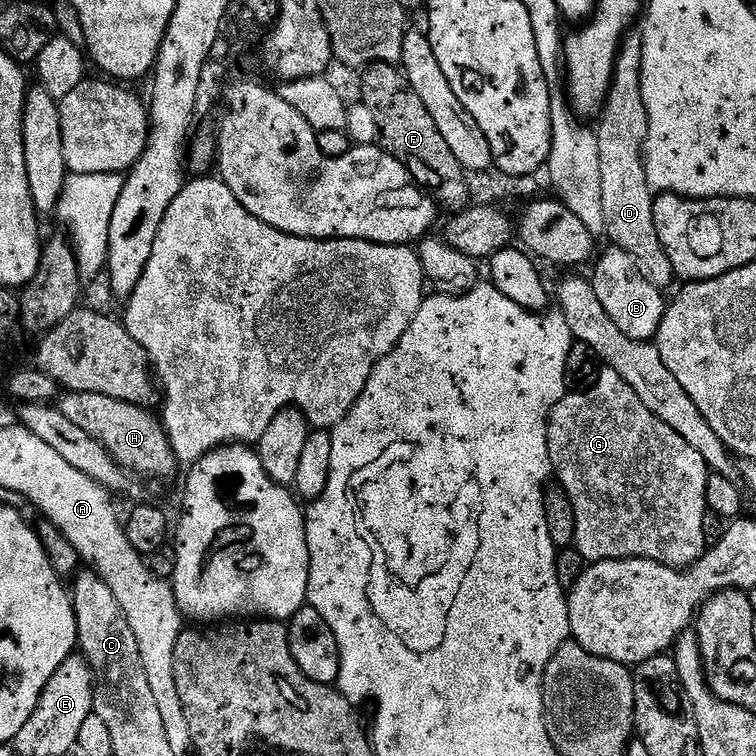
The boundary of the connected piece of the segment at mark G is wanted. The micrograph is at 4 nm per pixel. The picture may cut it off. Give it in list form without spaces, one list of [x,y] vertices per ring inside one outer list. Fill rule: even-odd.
[[[607,366],[601,367],[600,378],[595,384],[583,390],[569,391],[561,398],[558,406],[554,406],[551,418],[548,419],[548,449],[555,479],[560,479],[557,480],[559,487],[564,489],[564,493],[573,503],[574,518],[576,519],[574,547],[576,551],[584,555],[585,561],[657,560],[659,564],[683,570],[692,567],[703,558],[706,545],[702,522],[704,515],[709,512],[706,502],[706,482],[710,475],[708,463],[698,450],[694,450],[694,446],[690,446],[690,442],[686,442],[686,438],[682,438],[682,434],[678,434],[678,430],[666,426],[666,422],[662,422],[662,418],[650,414],[650,410],[646,410],[646,406],[642,406],[642,398],[638,398],[638,394],[634,394],[634,390],[630,390],[630,386],[626,386],[626,382],[622,382],[622,374],[618,374],[618,370]]]

